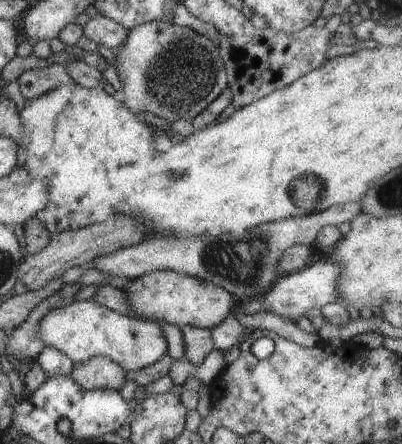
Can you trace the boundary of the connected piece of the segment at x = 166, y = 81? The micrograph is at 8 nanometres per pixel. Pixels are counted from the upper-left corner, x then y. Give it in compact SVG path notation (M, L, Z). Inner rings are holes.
M153 20L138 25L127 31L124 44L115 53L117 72L124 88L118 97L134 115L146 112L170 122L181 119L191 122L228 87L227 70L219 49L207 36L172 21Z

